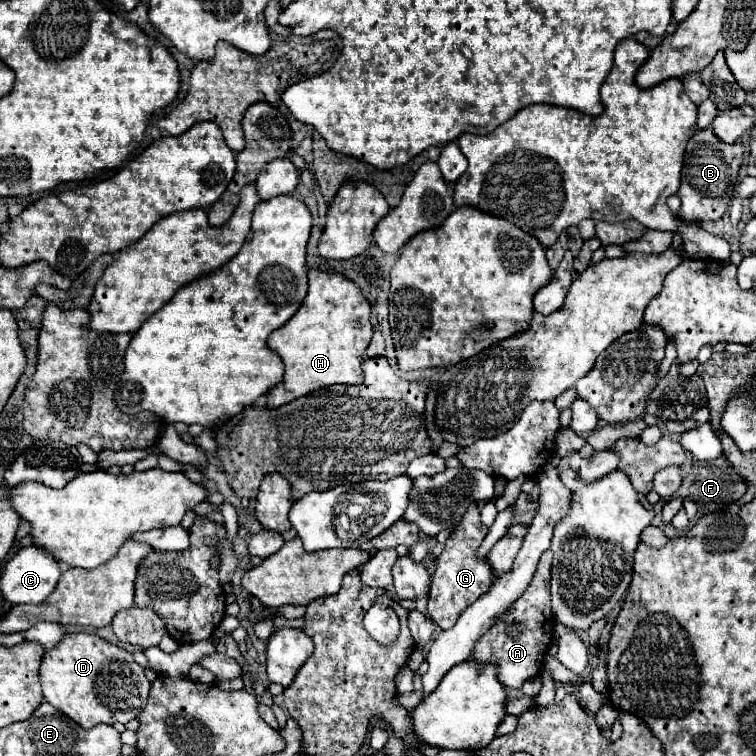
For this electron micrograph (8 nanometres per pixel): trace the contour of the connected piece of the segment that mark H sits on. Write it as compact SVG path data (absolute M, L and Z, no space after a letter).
M309 269L309 293L299 307L299 311L293 315L289 323L285 323L281 329L273 331L269 335L269 347L281 355L283 365L285 365L285 379L279 387L271 389L269 393L269 407L281 407L289 401L295 401L307 393L313 393L317 389L335 385L335 383L345 383L345 385L359 385L363 383L363 357L365 349L369 347L371 335L373 335L373 325L369 321L371 317L371 303L363 297L359 287L351 281L345 279L343 275L337 273L325 273L319 269Z

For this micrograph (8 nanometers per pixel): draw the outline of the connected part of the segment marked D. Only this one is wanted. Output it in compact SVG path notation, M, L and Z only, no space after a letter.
M69 633L61 639L61 643L47 651L39 669L41 677L41 687L43 687L43 697L47 703L57 707L61 713L65 713L69 719L79 723L85 729L91 729L99 723L127 723L135 719L143 707L147 705L147 695L149 695L149 681L143 673L143 667L137 665L131 657L129 651L103 641L97 635L89 633Z

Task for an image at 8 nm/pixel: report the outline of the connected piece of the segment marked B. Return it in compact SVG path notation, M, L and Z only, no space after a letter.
M709 127L697 131L691 137L691 141L687 145L687 153L685 153L681 189L677 191L677 195L681 199L681 209L677 215L683 221L687 221L687 223L689 221L699 221L699 223L715 221L727 211L729 201L733 197L733 187L737 185L739 169L743 163L743 151L745 151L743 143L739 143L739 141L723 143Z

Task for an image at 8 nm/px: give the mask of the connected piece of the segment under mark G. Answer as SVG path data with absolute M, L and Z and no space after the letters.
M475 505L467 509L467 515L463 515L459 527L455 533L445 541L445 549L437 559L437 567L431 577L431 591L429 591L429 617L441 627L441 629L451 629L459 615L479 599L479 595L487 593L489 587L493 585L491 579L491 567L487 567L485 559L477 557L477 549L487 535L487 527L481 525L479 511Z

